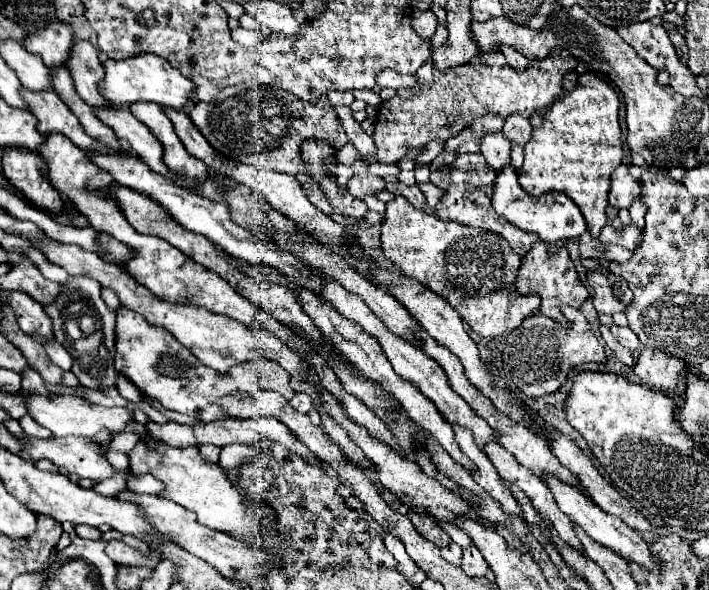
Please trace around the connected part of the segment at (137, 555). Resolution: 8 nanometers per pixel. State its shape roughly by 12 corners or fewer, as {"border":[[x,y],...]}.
{"border":[[109,542],[107,556],[127,566],[157,566],[157,556],[145,558],[139,550]]}

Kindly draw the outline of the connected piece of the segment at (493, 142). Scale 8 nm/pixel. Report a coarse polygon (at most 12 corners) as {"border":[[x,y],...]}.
{"border":[[485,134],[481,152],[499,172],[511,162],[505,134]]}

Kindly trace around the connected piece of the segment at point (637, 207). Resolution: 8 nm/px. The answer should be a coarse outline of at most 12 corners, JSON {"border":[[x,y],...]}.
{"border":[[635,200],[629,206],[633,224],[643,228],[643,216],[647,206]]}

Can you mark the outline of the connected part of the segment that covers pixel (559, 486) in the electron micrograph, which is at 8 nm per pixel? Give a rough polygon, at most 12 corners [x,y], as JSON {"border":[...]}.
{"border":[[543,474],[561,512],[629,562],[659,570],[647,542],[579,488]]}

